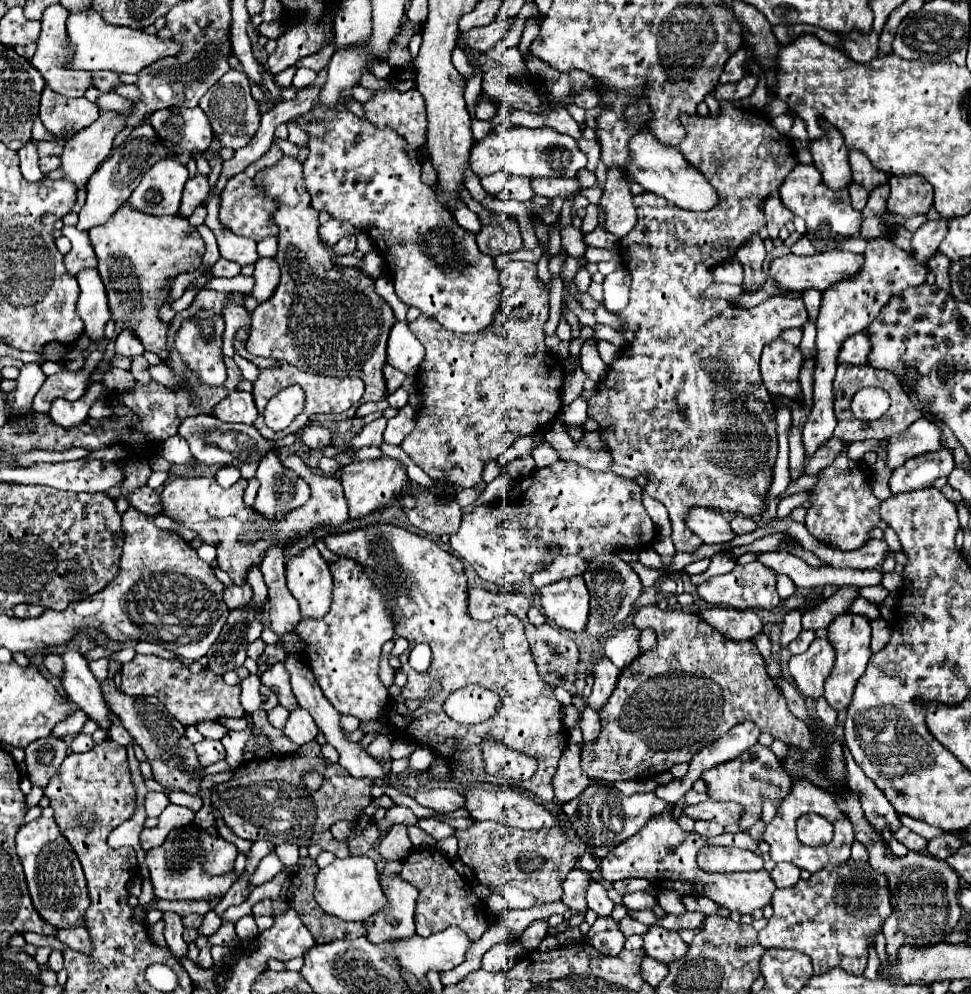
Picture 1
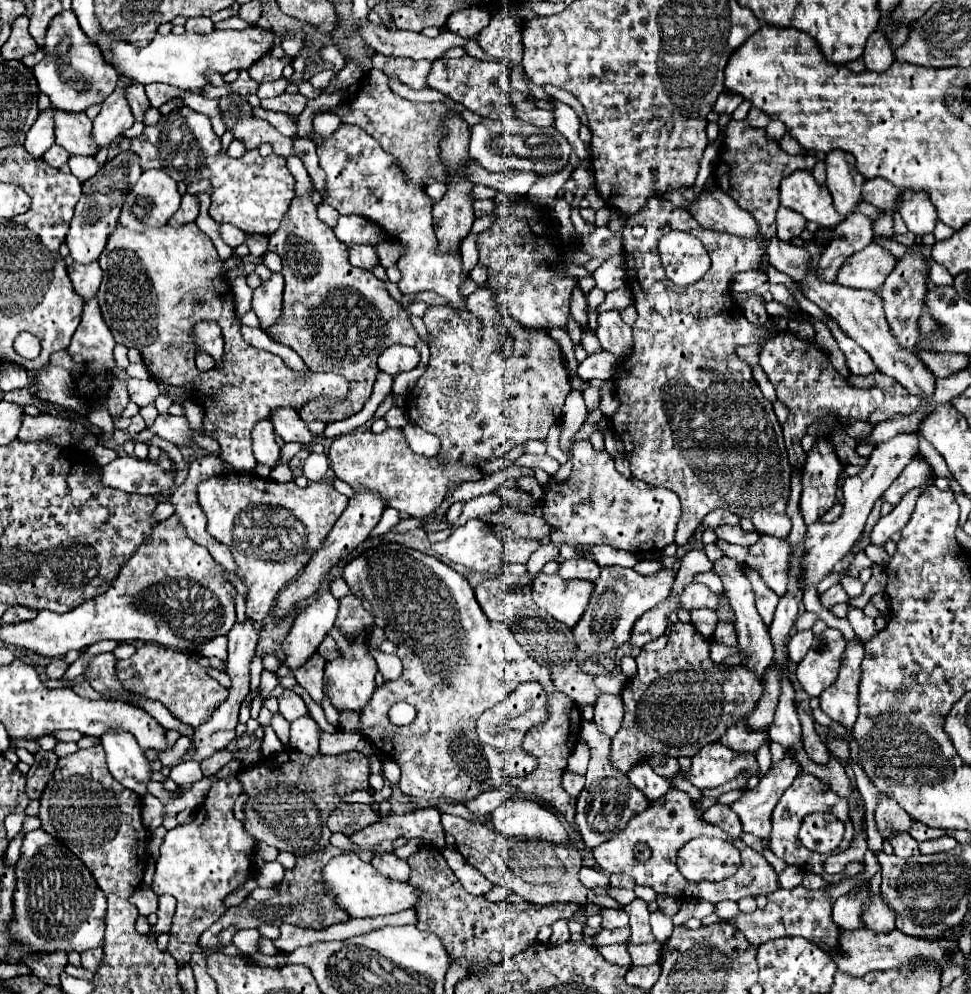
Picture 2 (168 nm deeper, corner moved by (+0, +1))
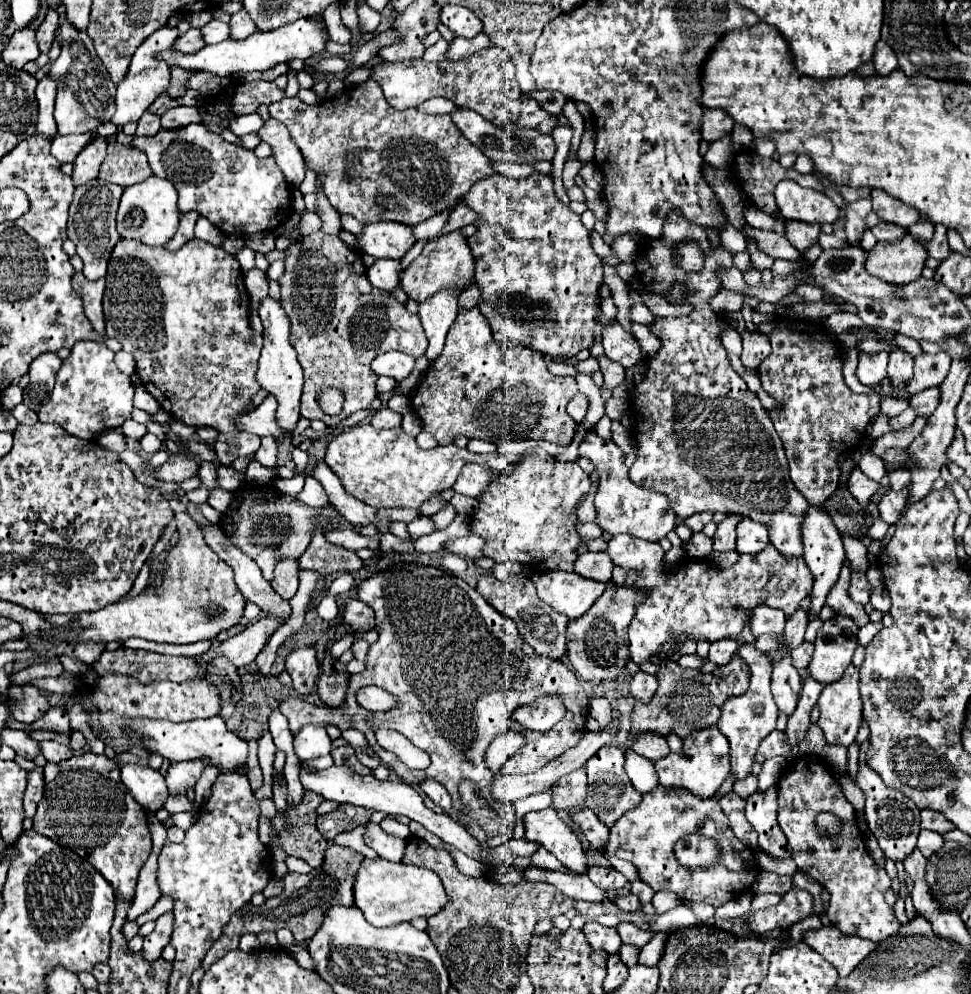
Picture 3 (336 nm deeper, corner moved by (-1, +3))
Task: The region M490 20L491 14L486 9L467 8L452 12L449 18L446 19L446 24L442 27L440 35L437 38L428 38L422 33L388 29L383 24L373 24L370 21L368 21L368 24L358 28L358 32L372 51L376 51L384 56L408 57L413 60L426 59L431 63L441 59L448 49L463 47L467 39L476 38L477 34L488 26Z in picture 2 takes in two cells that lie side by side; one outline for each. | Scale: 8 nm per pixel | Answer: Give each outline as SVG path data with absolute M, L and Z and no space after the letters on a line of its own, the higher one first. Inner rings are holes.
M467 8L452 12L442 28L461 35L461 38L473 39L488 26L490 20L491 14L486 9Z
M370 21L358 28L358 32L372 51L384 56L426 59L430 63L441 59L448 49L465 46L467 41L467 38L461 38L461 35L443 28L437 38L428 38L422 33L388 29L383 24Z

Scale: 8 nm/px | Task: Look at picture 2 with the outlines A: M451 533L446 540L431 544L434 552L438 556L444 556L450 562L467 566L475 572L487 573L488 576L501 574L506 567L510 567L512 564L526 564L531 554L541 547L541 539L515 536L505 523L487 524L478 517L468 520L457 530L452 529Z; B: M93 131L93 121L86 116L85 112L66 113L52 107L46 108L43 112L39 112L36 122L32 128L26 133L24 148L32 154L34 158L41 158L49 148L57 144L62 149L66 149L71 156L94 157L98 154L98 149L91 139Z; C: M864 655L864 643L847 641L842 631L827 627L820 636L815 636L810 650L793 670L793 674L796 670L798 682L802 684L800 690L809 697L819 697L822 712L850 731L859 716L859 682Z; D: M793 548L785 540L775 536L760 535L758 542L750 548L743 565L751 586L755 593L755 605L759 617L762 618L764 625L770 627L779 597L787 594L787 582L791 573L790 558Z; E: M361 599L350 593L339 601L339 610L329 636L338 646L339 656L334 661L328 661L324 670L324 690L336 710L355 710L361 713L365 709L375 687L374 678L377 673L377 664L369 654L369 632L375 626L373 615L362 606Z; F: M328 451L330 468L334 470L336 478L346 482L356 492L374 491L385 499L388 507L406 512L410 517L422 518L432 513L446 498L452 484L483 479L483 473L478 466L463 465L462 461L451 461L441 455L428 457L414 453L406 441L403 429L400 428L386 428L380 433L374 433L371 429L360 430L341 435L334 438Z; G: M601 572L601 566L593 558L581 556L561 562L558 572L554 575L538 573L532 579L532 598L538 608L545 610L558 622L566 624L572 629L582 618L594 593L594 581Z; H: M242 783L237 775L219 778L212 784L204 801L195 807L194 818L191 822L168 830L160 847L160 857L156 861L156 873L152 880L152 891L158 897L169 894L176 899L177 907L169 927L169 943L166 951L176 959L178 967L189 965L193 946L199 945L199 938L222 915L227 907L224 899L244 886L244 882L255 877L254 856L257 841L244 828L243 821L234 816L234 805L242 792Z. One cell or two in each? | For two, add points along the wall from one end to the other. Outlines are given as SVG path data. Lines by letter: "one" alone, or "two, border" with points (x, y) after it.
A: two, border (489, 524), (488, 528), (500, 538), (502, 545), (501, 560), (506, 566)
B: two, border (54, 109), (54, 126), (55, 142)
C: two, border (847, 641), (837, 675), (819, 697)
D: two, border (745, 567), (753, 569), (779, 596)
E: one
F: one
G: two, border (557, 572), (564, 578), (593, 582)
H: one

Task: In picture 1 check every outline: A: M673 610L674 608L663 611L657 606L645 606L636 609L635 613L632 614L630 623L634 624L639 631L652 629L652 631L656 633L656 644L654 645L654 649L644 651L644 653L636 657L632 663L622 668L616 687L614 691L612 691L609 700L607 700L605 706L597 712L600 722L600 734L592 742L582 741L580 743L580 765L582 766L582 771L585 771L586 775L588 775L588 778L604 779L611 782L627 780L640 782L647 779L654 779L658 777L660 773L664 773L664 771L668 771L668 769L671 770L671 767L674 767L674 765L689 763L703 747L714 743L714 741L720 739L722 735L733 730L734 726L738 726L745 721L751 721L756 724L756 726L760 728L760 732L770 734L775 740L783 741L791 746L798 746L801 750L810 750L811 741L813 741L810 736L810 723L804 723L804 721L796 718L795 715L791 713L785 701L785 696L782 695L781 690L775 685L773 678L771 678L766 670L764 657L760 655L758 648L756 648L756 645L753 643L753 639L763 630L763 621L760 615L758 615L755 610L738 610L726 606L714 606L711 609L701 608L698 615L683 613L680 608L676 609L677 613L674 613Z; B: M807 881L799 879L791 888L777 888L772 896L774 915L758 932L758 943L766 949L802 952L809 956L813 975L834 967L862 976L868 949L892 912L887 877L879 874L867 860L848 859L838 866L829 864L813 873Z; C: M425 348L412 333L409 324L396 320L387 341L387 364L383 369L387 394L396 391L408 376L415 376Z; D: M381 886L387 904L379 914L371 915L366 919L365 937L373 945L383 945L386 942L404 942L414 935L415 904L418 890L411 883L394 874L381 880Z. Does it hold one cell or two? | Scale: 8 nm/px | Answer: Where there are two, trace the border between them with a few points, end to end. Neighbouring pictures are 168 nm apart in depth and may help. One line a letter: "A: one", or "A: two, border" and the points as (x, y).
A: two, border (698, 615), (727, 638), (732, 640), (752, 640)
B: one
C: two, border (386, 364), (391, 364), (409, 375)
D: one

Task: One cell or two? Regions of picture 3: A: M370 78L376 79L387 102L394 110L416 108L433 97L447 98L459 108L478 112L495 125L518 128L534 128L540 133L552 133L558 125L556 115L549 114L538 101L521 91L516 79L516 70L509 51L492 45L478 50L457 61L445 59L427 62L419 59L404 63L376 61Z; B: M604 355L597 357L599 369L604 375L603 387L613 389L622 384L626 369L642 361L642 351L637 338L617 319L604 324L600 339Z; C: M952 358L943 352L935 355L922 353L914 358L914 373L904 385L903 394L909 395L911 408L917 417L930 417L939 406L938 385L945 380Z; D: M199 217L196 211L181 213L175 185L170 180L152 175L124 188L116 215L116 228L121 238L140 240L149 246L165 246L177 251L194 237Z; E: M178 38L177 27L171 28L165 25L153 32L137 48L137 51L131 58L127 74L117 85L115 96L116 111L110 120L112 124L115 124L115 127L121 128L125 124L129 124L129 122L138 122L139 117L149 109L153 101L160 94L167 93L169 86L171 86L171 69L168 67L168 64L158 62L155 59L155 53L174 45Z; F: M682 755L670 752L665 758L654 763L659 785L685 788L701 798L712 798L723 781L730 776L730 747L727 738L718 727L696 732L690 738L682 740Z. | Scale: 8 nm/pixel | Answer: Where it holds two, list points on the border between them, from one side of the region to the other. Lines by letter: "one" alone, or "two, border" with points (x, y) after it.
A: one
B: two, border (604, 355), (613, 359), (625, 369)
C: two, border (937, 387), (929, 387), (910, 397)
D: two, border (181, 213), (176, 230), (164, 245)
E: one
F: one

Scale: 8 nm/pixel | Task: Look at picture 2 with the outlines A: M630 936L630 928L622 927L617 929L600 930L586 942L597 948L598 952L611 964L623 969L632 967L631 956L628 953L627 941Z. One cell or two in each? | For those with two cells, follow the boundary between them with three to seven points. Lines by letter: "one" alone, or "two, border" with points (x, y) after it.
A: two, border (626, 944), (612, 943), (601, 945), (597, 948)

